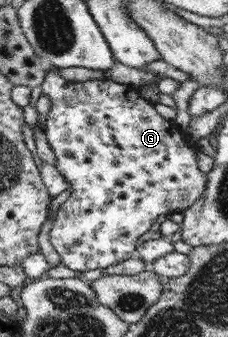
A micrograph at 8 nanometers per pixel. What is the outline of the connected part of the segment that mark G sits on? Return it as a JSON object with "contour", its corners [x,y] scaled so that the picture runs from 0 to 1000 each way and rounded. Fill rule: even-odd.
{"contour":[[[202,193],[202,202],[202,226],[193,226],[193,237],[175,255],[184,261],[184,279],[211,285],[228,312],[206,338],[193,401],[211,412],[219,442],[246,457],[250,487],[237,493],[307,540],[307,555],[298,558],[307,561],[307,585],[272,605],[272,614],[254,623],[254,635],[246,635],[228,682],[219,682],[215,712],[250,742],[268,766],[268,780],[289,795],[307,795],[307,801],[377,807],[377,801],[421,801],[421,795],[482,795],[500,783],[526,783],[544,772],[579,769],[579,754],[601,748],[596,724],[605,724],[605,706],[658,685],[697,641],[711,641],[711,635],[732,641],[741,632],[807,629],[825,617],[838,617],[842,605],[868,588],[886,588],[908,570],[908,516],[877,510],[877,493],[868,493],[868,469],[860,463],[868,439],[842,433],[833,409],[820,407],[798,389],[798,380],[763,356],[719,353],[684,329],[675,309],[649,303],[649,297],[632,297],[605,258],[491,240],[478,226],[474,234],[447,237],[412,234],[368,243],[294,240],[272,228],[259,202],[224,193]]]}

